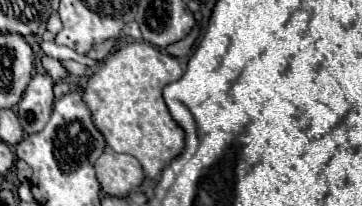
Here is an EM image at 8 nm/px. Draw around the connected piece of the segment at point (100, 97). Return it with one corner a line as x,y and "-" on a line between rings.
128,42
104,58
104,62
88,78
88,82
82,90
82,100
90,108
94,126
98,126
98,132
102,132
102,136
106,140
106,148
134,156
140,162
140,166
148,178
156,178
164,170
164,166
168,162
172,162
184,148
184,132
172,120
172,116
162,100
162,88
166,84
178,80
182,74
184,74
184,70
180,68
178,60
174,56
170,56
168,52
156,48
148,42

